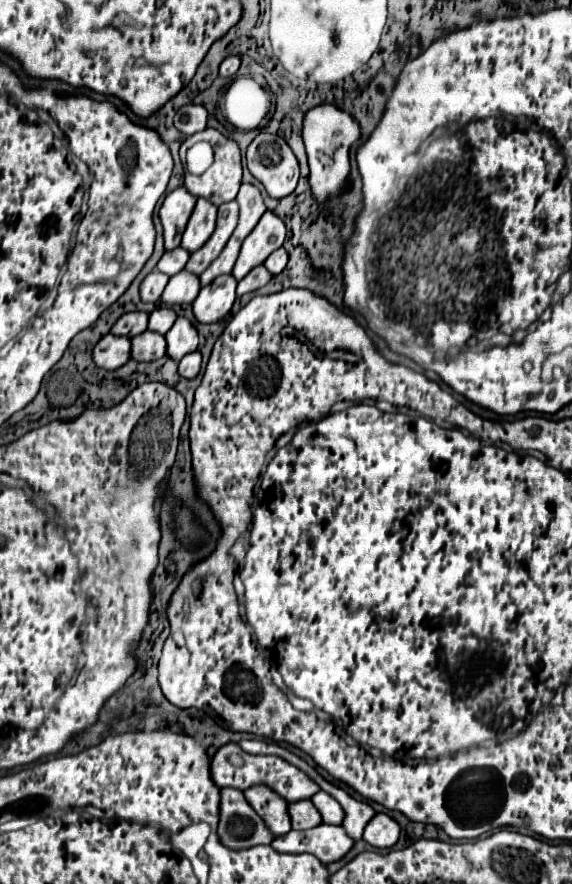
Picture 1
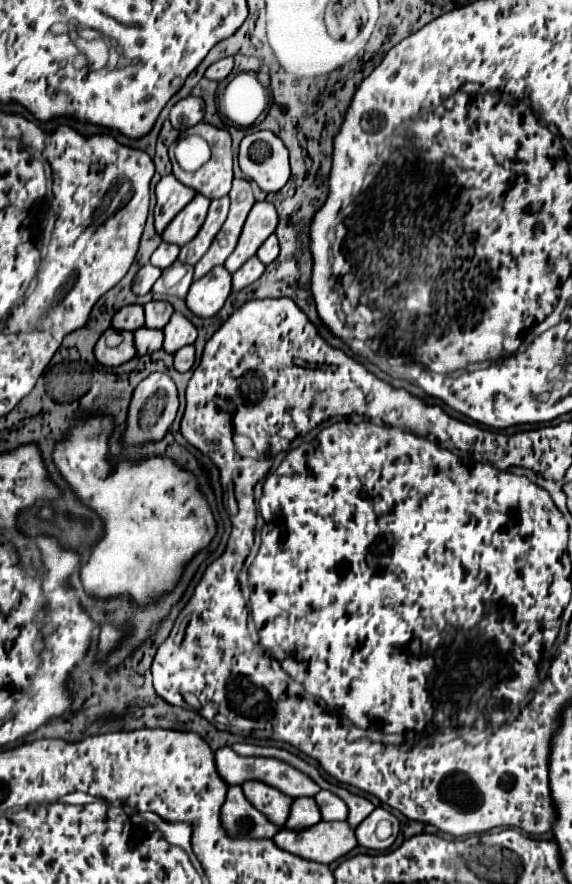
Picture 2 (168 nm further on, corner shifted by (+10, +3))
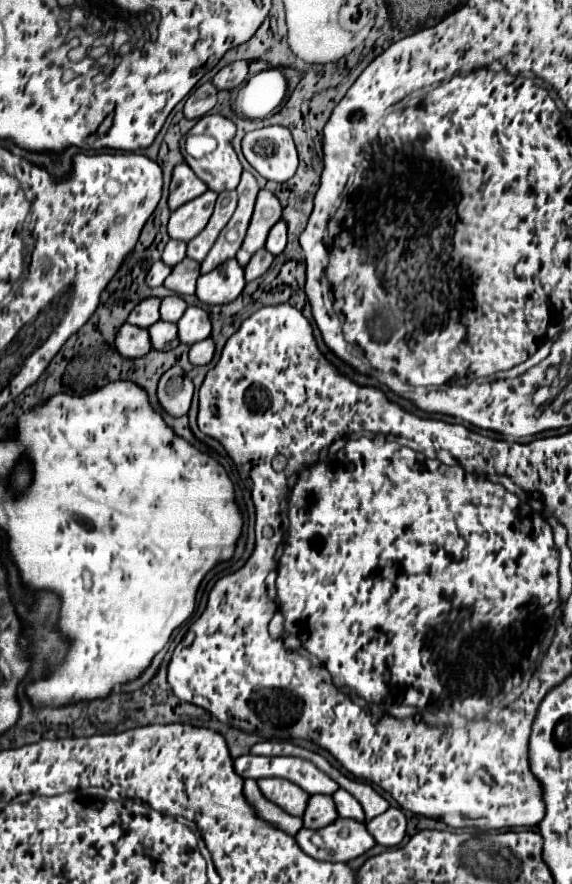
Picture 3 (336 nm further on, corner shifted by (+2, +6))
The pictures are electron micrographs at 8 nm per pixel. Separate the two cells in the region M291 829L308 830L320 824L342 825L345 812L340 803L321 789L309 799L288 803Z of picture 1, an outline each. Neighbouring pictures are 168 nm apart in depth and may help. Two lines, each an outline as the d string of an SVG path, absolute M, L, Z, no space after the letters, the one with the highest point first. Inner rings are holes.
M320 789L319 792L315 792L314 796L309 799L322 815L323 823L336 826L342 825L342 819L345 816L344 809L328 792Z
M310 799L288 803L288 814L290 815L291 829L294 830L308 830L323 824L322 815L316 806L313 806Z

